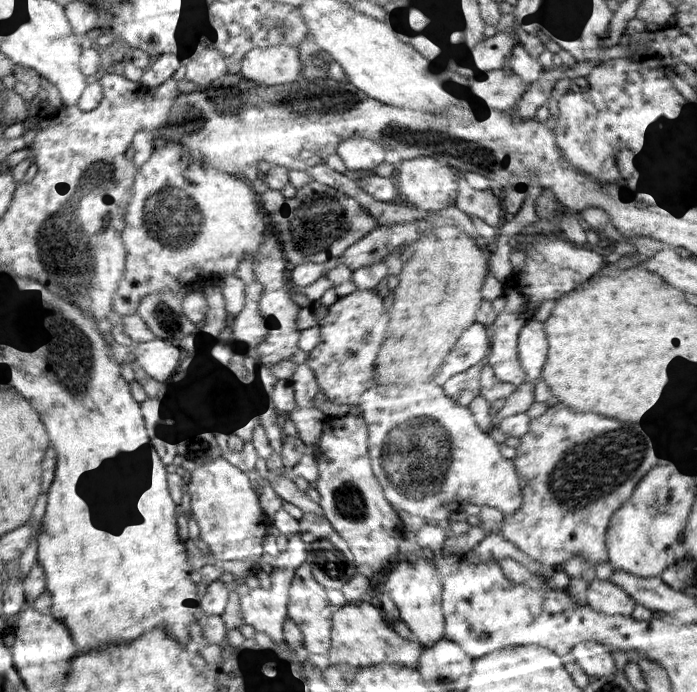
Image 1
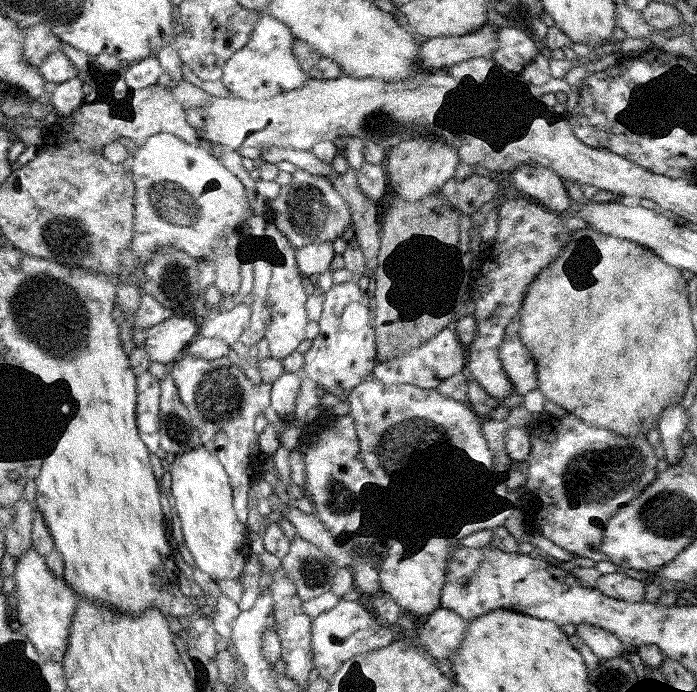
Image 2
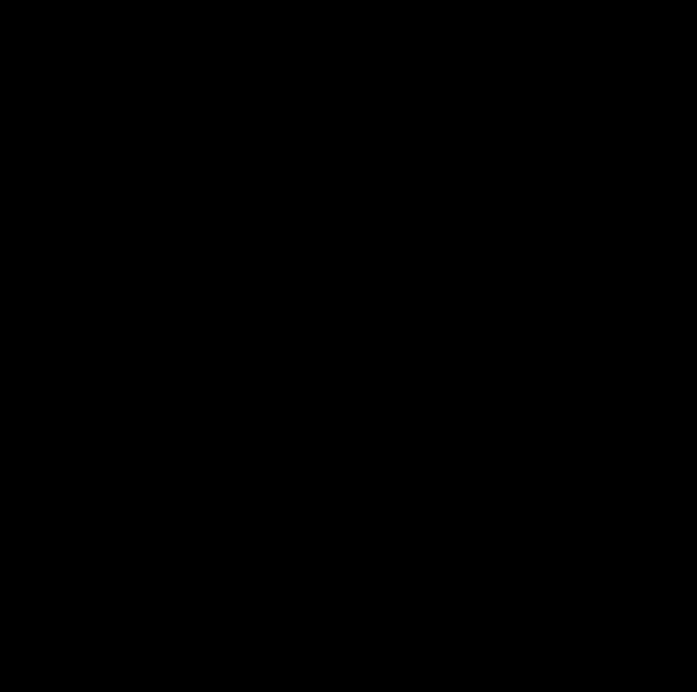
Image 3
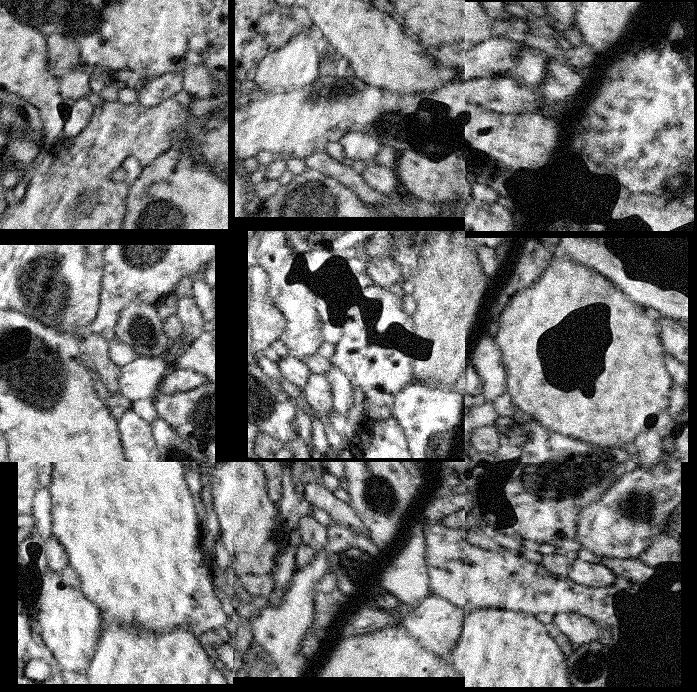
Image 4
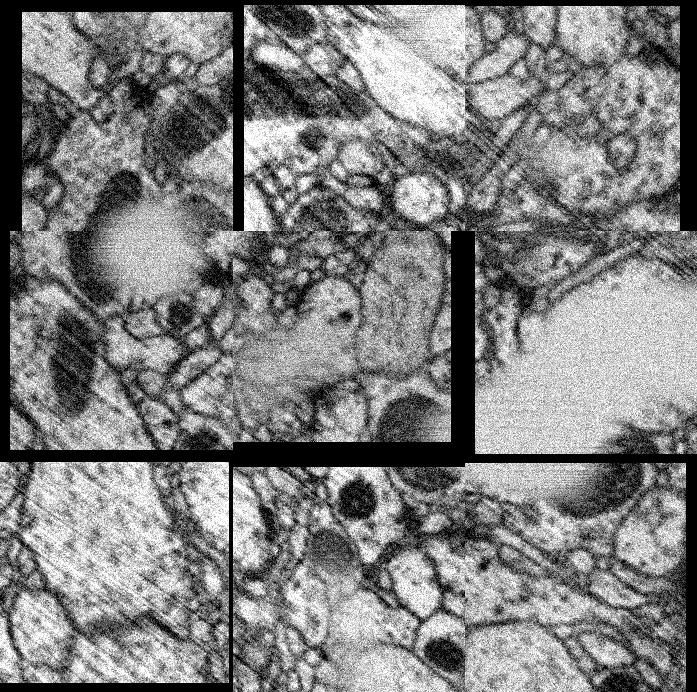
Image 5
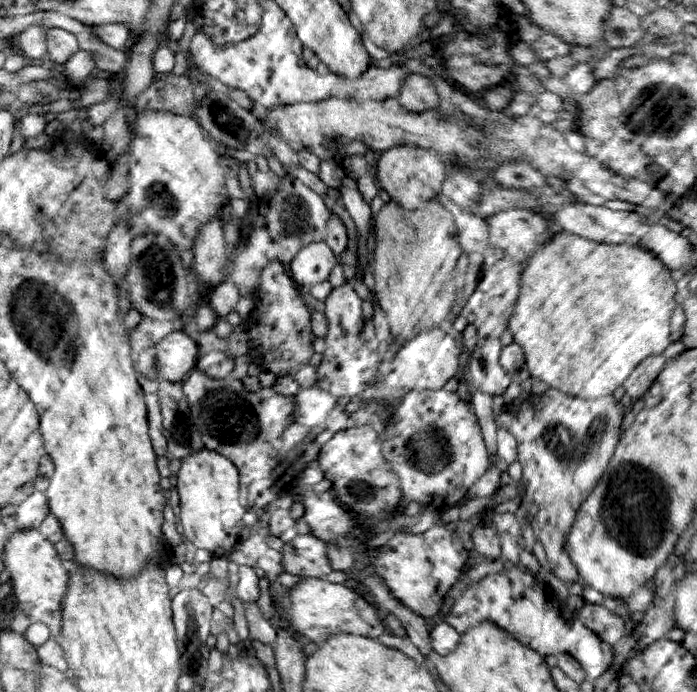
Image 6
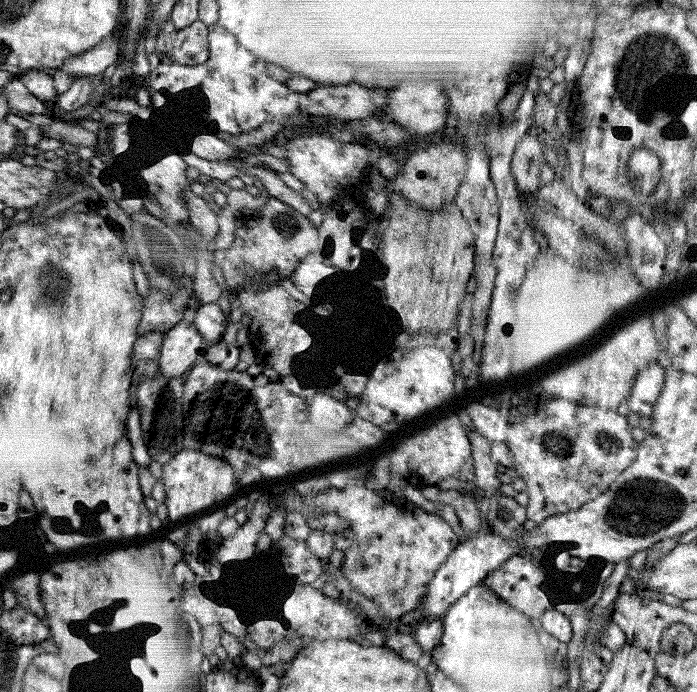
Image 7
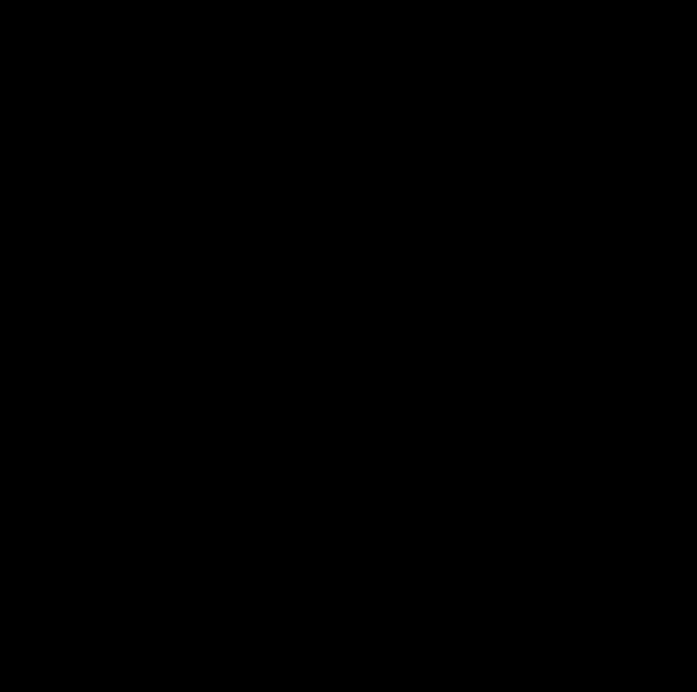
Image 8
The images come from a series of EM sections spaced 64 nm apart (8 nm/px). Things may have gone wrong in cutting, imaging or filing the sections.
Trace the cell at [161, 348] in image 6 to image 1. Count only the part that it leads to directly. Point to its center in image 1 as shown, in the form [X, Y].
[160, 359]

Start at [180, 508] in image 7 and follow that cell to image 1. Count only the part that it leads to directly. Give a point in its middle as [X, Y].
[229, 513]

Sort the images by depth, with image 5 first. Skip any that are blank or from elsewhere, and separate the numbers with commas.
5, 1, 4, 2, 6, 7

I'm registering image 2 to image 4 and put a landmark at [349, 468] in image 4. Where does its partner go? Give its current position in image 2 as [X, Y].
[311, 477]

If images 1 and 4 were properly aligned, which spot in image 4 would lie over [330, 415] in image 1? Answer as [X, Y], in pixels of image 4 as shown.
[368, 417]

